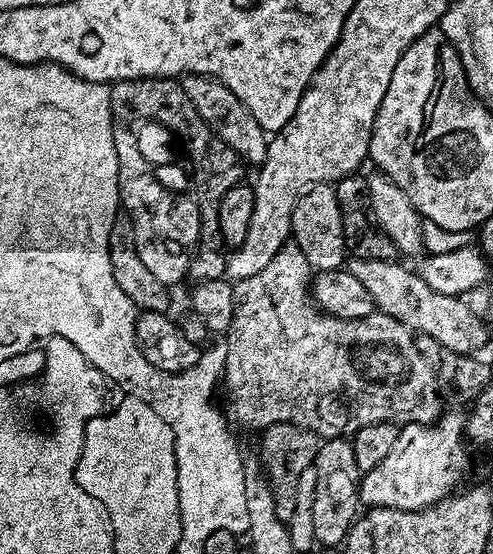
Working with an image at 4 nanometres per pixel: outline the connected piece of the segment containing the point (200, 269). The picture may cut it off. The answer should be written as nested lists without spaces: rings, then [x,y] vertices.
[[[177,78],[119,79],[117,83],[110,87],[110,108],[115,120],[130,121],[126,119],[134,119],[133,121],[144,123],[159,123],[167,127],[169,131],[175,132],[180,136],[181,142],[184,144],[184,155],[186,151],[191,165],[194,166],[194,191],[192,190],[192,198],[198,205],[198,215],[202,219],[202,232],[198,235],[197,250],[195,250],[190,260],[188,275],[194,281],[199,279],[216,279],[225,276],[227,256],[223,252],[218,252],[218,247],[221,248],[223,246],[222,234],[218,232],[218,210],[220,209],[220,201],[224,197],[224,193],[228,193],[228,189],[239,186],[243,182],[242,167],[244,168],[244,160],[236,153],[236,149],[232,149],[232,145],[225,143],[202,120],[200,113],[196,113],[196,109],[188,101],[188,93],[184,93],[181,82]]]

